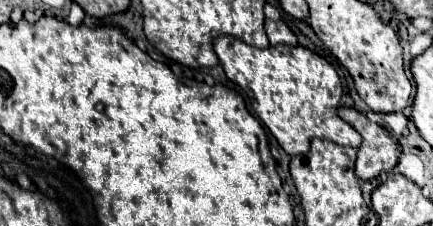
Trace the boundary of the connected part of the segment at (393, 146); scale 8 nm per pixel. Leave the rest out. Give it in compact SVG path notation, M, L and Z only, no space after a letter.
M340 106L338 114L362 136L356 158L356 176L362 180L372 180L386 170L392 170L400 156L400 146L396 138L382 126L370 122L366 114Z

